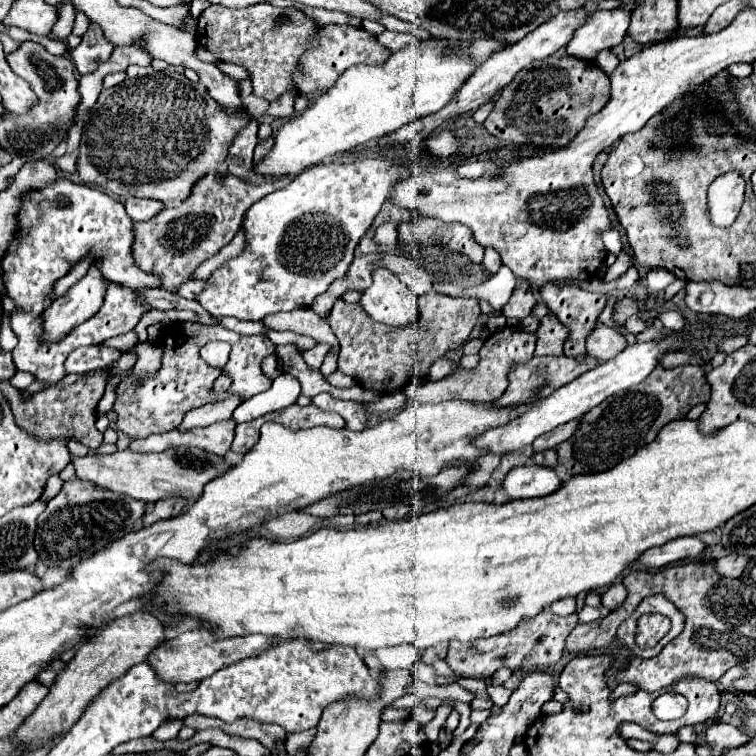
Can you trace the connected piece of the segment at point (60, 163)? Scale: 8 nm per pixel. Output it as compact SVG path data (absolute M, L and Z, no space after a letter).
M65 154L61 158L55 158L53 164L55 168L59 168L63 174L69 174L69 172L75 172L75 160L77 160L77 154Z

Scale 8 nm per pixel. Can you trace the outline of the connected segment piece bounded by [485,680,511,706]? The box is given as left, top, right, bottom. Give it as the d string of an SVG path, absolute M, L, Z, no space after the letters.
M489 680L485 682L485 690L487 690L489 698L493 700L493 704L497 704L497 706L505 706L509 696L511 696L509 688L505 688L505 686L493 686L493 684L489 684Z

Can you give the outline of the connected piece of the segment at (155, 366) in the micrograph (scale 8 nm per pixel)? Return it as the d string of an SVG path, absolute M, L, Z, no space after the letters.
M157 342L137 344L131 352L137 352L138 360L135 366L135 377L141 379L145 373L154 373L161 368L163 346Z

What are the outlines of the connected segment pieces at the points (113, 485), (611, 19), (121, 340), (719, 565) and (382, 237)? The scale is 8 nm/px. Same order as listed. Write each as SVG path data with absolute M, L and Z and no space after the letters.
M169 448L157 454L141 454L141 452L113 452L109 456L83 456L75 458L75 472L79 480L93 482L101 488L109 488L113 492L131 496L135 500L143 500L155 504L165 498L185 498L195 502L203 494L203 486L213 478L225 474L233 468L229 458L221 458L217 454L209 454L199 448Z
M623 8L591 14L575 30L571 42L567 44L569 54L573 54L575 58L593 60L597 52L619 46L629 28L629 20L631 12L625 12Z
M129 332L129 334L125 334L125 336L107 340L105 344L107 344L107 346L115 346L115 348L119 348L119 350L129 350L129 348L133 348L133 346L137 344L137 336L135 336L133 332Z
M729 554L729 556L723 556L719 560L715 560L715 568L721 576L727 576L727 578L739 578L747 566L749 566L751 558L749 556L743 556L743 554Z
M387 222L387 224L383 224L381 228L377 228L375 240L377 240L379 244L387 244L387 246L395 244L395 242L397 242L397 224L395 224L395 222Z

